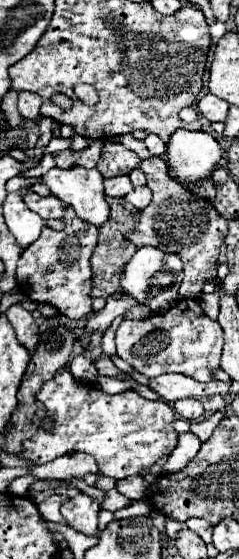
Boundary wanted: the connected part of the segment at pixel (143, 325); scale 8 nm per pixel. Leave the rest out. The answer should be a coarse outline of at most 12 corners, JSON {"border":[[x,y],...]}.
{"border":[[198,301],[116,331],[116,353],[138,373],[210,381],[222,327]]}

